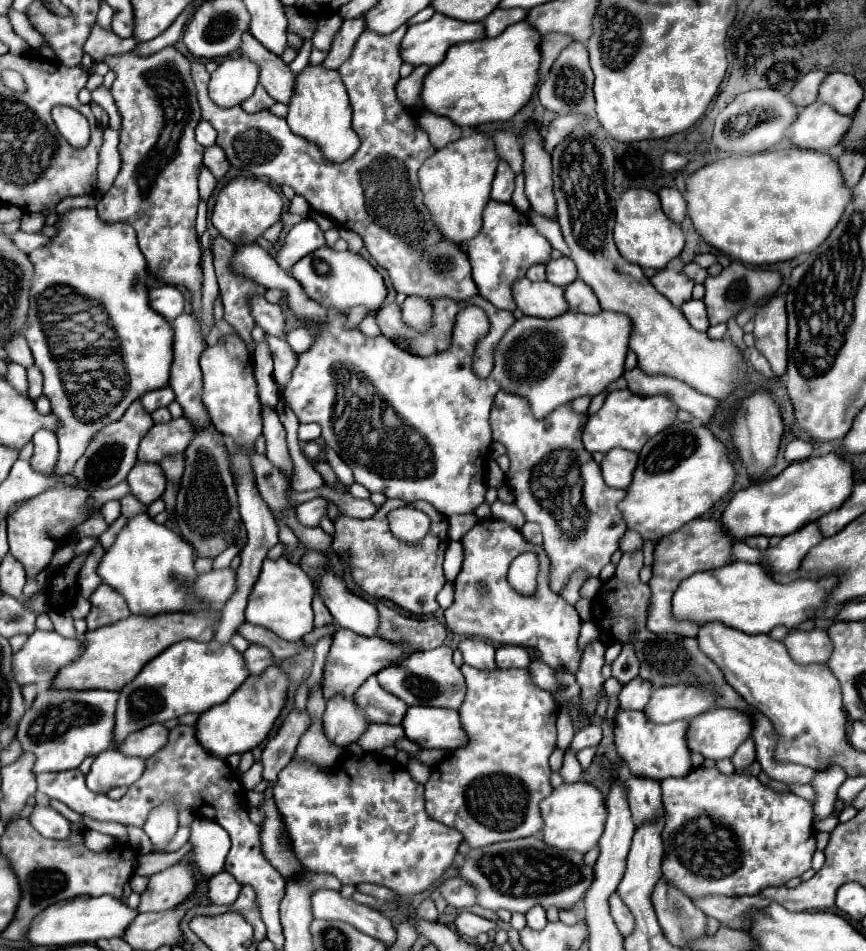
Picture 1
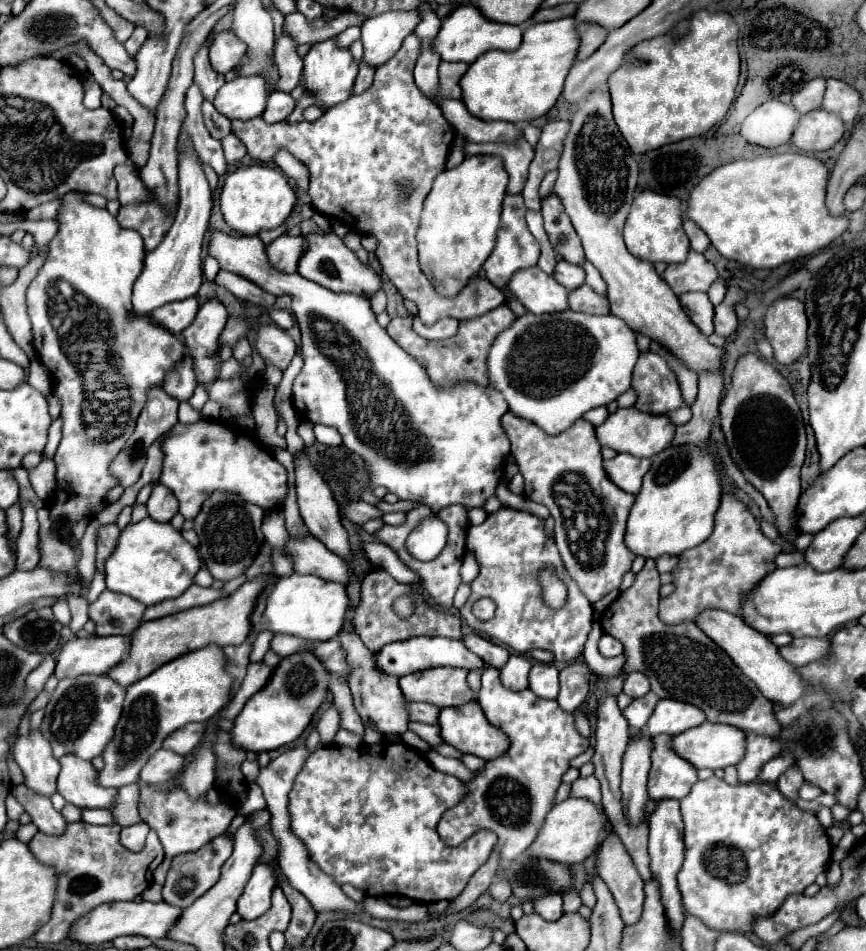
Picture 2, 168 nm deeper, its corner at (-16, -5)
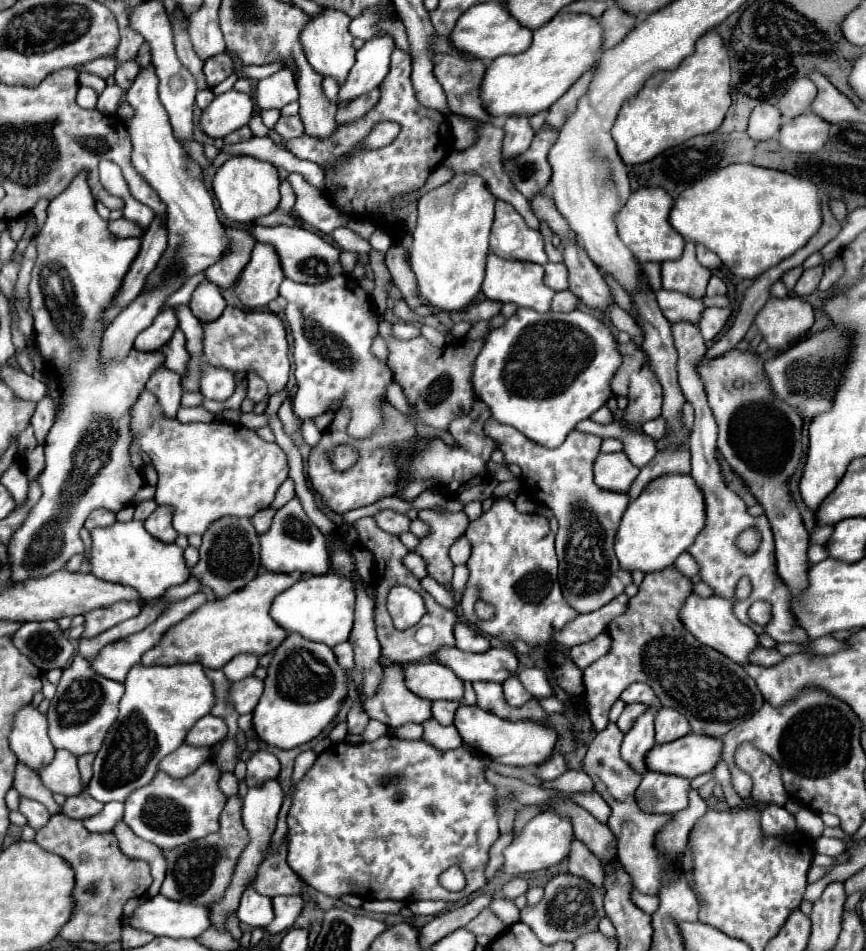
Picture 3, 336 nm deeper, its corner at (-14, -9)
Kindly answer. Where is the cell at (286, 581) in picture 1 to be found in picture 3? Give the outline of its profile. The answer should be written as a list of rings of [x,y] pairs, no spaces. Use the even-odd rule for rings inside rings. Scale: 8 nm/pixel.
[[[334,573],[328,575],[310,575],[300,579],[280,595],[276,595],[272,603],[272,619],[286,629],[286,633],[300,633],[310,641],[324,643],[328,647],[340,645],[348,639],[352,631],[354,619],[354,587],[348,579],[338,577]]]

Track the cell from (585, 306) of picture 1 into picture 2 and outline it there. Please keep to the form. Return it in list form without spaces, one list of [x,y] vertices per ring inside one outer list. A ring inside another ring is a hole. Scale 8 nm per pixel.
[[[580,285],[578,289],[570,291],[568,295],[568,305],[572,311],[582,311],[582,313],[592,313],[592,315],[608,315],[610,313],[610,303],[606,297],[598,295],[590,285]]]

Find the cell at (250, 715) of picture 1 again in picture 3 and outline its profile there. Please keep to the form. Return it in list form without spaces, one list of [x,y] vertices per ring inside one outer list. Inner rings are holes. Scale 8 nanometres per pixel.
[[[290,633],[286,641],[274,651],[264,681],[264,693],[252,713],[256,737],[266,745],[292,749],[308,743],[334,719],[340,703],[346,697],[346,673],[336,663],[330,647],[308,641],[298,633]]]

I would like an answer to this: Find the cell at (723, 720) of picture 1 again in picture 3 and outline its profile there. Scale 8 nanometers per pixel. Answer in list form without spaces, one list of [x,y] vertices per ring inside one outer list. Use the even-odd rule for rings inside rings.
[[[688,733],[678,741],[656,745],[646,755],[646,765],[650,771],[672,773],[686,779],[694,779],[702,773],[712,771],[720,759],[722,759],[720,739]]]

